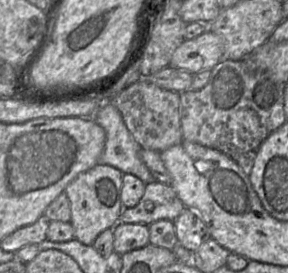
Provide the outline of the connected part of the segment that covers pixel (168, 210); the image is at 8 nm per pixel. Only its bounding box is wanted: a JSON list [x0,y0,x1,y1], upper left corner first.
[119,181,184,225]

